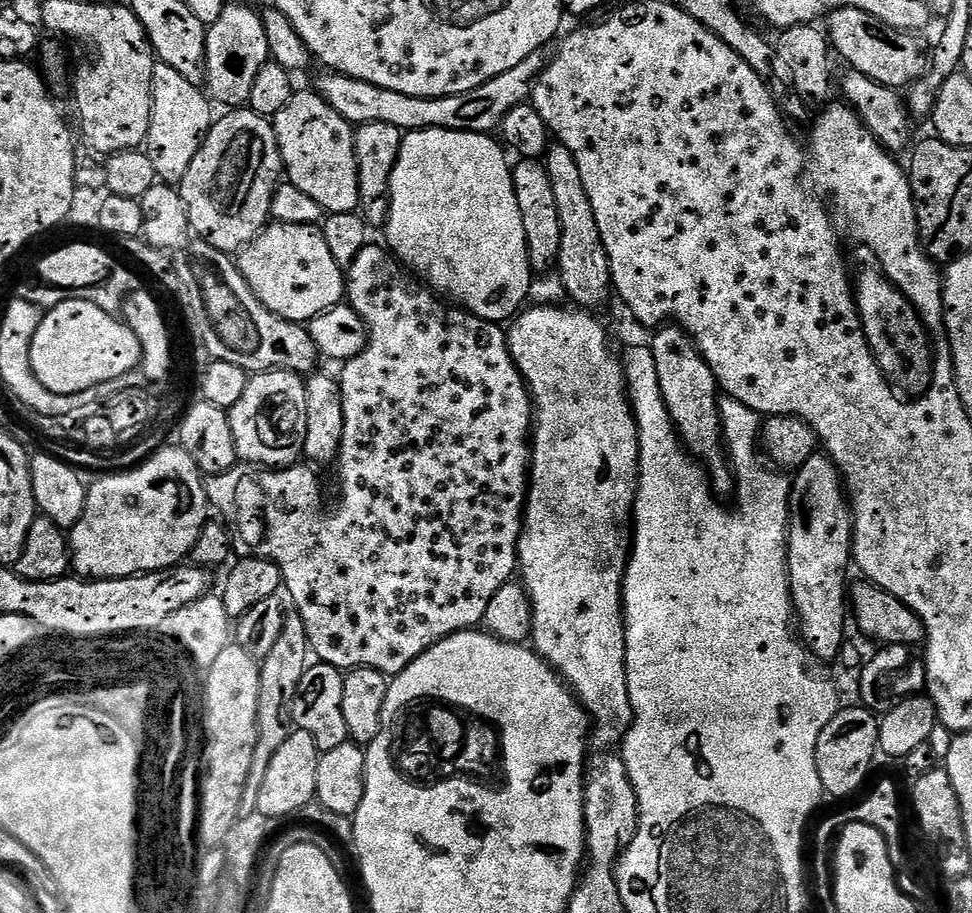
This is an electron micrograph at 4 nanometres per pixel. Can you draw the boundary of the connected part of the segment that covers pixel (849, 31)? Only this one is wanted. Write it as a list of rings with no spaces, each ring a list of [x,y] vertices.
[[[840,8],[826,17],[826,37],[831,51],[848,63],[854,72],[861,72],[866,78],[893,90],[908,90],[928,74],[930,67],[929,49],[924,49],[921,37],[907,32],[895,32],[884,24],[873,20],[862,10]]]

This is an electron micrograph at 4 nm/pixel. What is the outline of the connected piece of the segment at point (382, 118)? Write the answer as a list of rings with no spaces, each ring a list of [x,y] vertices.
[[[540,52],[530,54],[514,70],[498,74],[486,86],[478,86],[470,94],[451,96],[441,100],[422,100],[410,98],[390,90],[382,90],[373,84],[354,80],[339,74],[324,74],[320,80],[319,95],[341,118],[353,126],[362,124],[387,124],[390,128],[399,128],[401,133],[421,132],[424,128],[445,128],[447,132],[480,132],[492,134],[503,125],[504,119],[520,104],[529,103],[532,86],[540,78],[546,67]]]

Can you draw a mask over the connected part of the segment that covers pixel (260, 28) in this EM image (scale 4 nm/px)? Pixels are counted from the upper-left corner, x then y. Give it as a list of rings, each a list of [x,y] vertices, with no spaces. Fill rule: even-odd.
[[[225,3],[222,14],[218,14],[218,22],[207,25],[206,54],[204,55],[204,84],[209,97],[217,105],[225,104],[225,109],[240,110],[247,105],[250,90],[254,90],[254,81],[258,79],[258,70],[269,63],[266,30],[259,11],[254,12],[242,4]]]

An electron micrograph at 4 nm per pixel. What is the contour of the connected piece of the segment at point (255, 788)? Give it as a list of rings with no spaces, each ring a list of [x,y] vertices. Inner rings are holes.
[[[289,609],[284,616],[284,626],[276,644],[260,662],[258,724],[259,740],[255,744],[253,761],[250,762],[250,774],[247,775],[242,802],[239,804],[240,817],[244,818],[257,811],[258,793],[266,778],[267,767],[274,758],[274,753],[286,742],[294,725],[292,722],[292,704],[302,680],[302,674],[310,662],[310,649],[305,623],[295,609]]]

